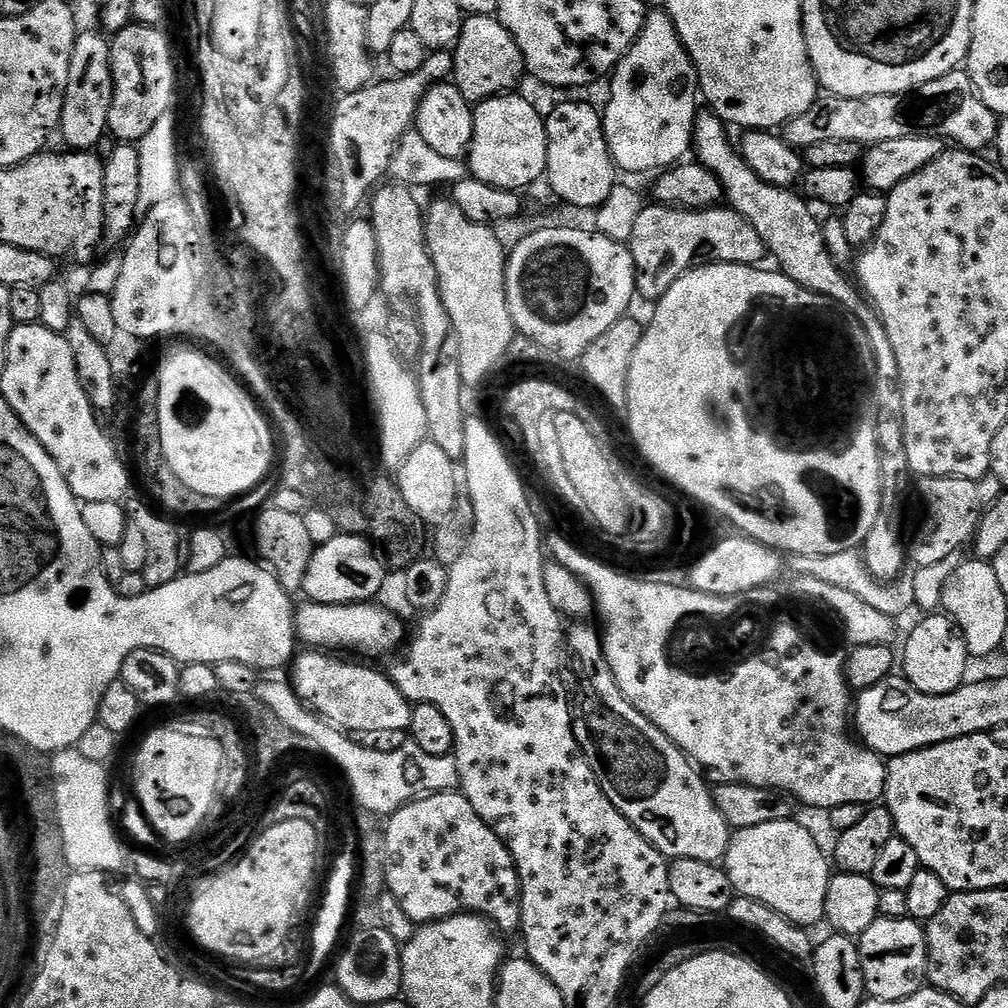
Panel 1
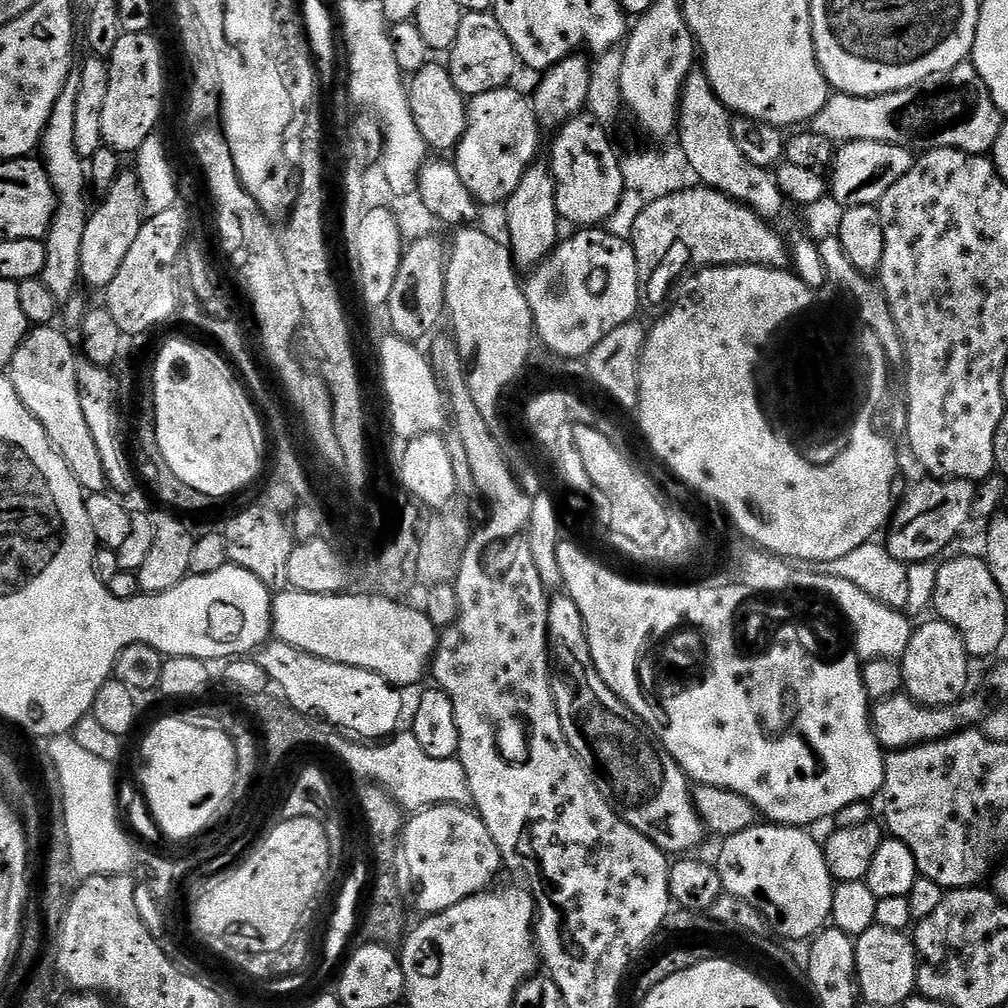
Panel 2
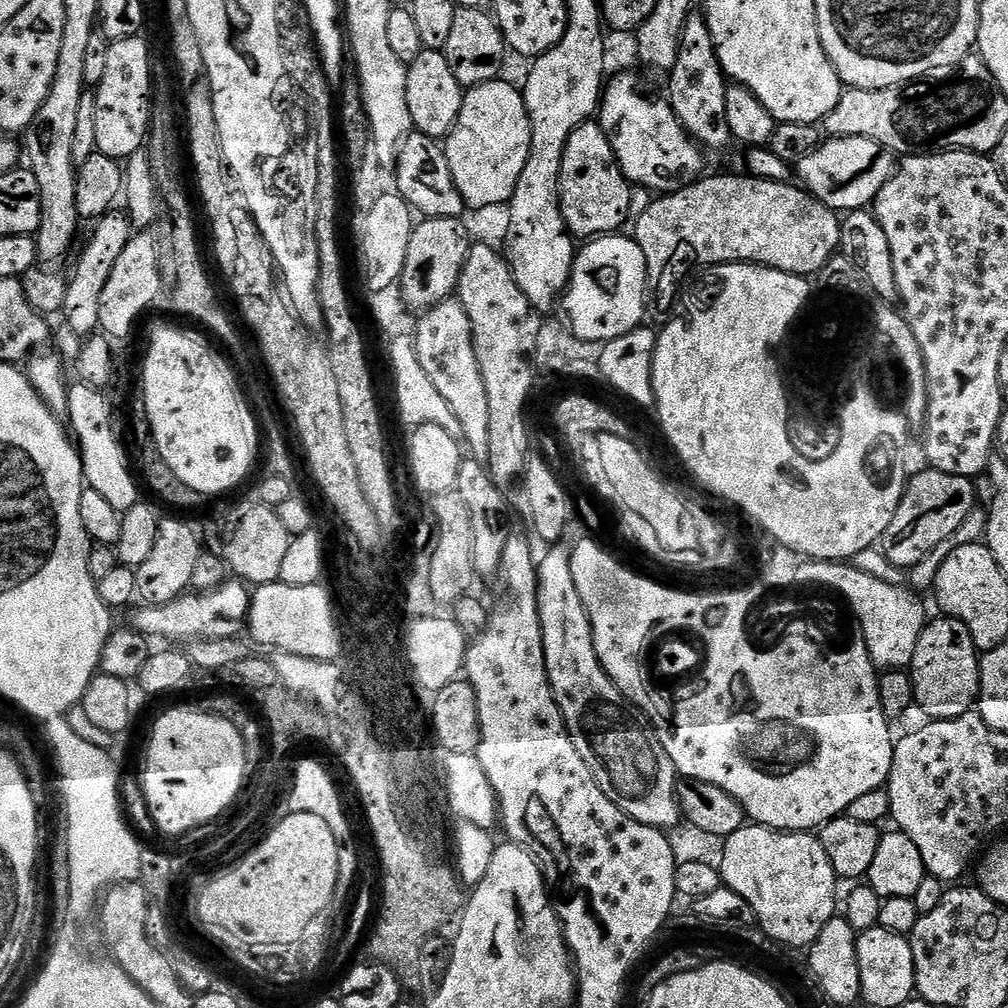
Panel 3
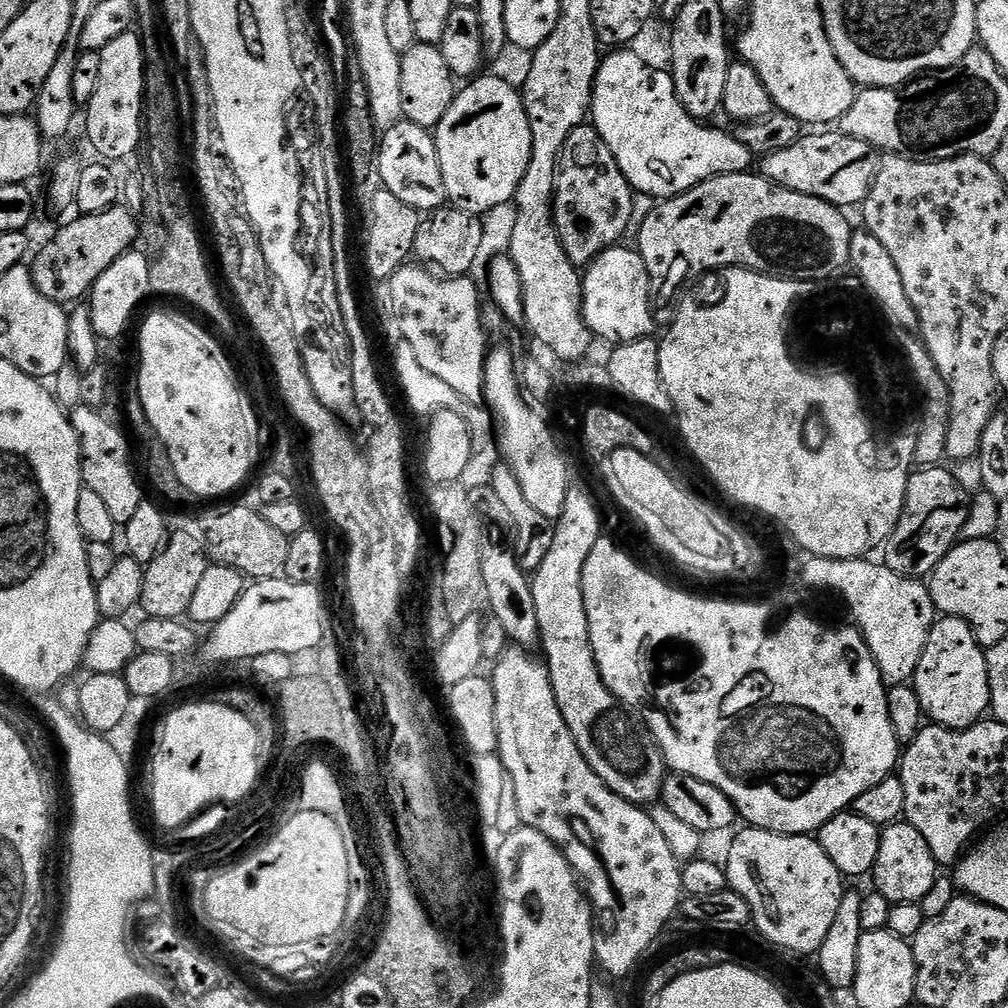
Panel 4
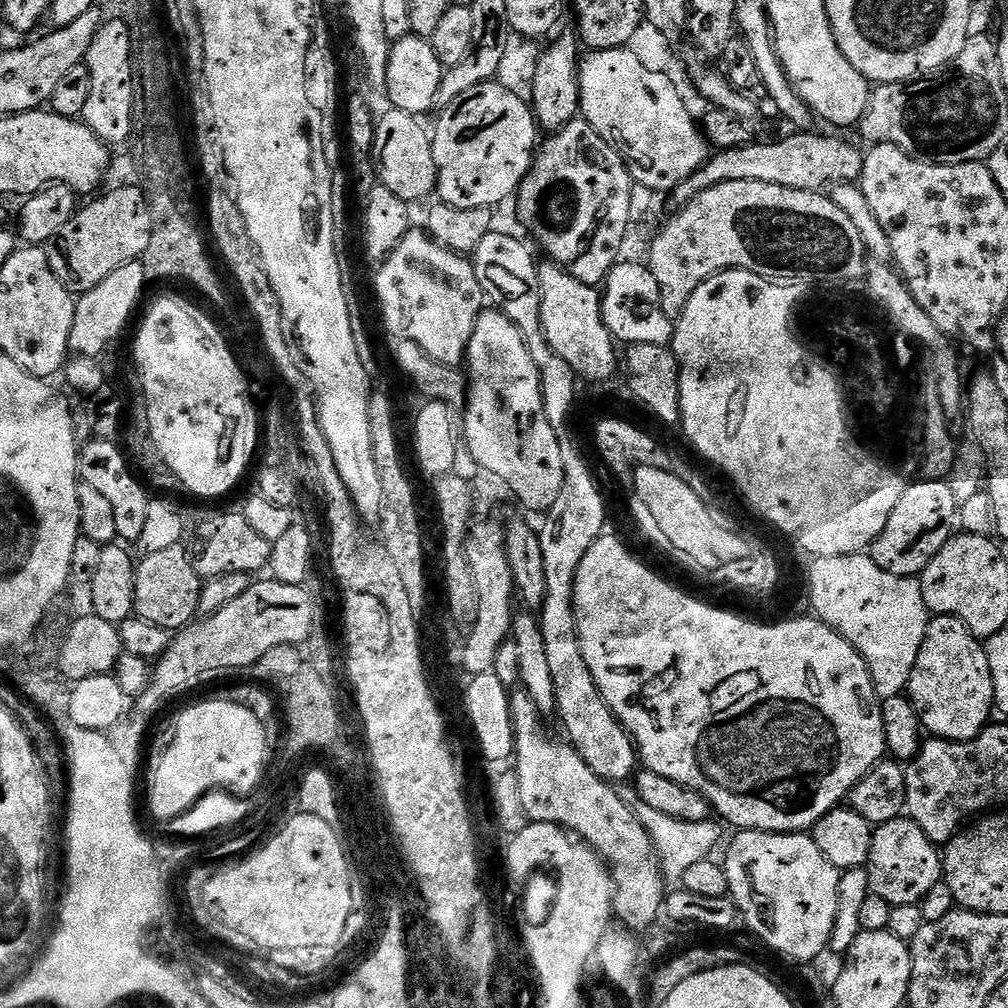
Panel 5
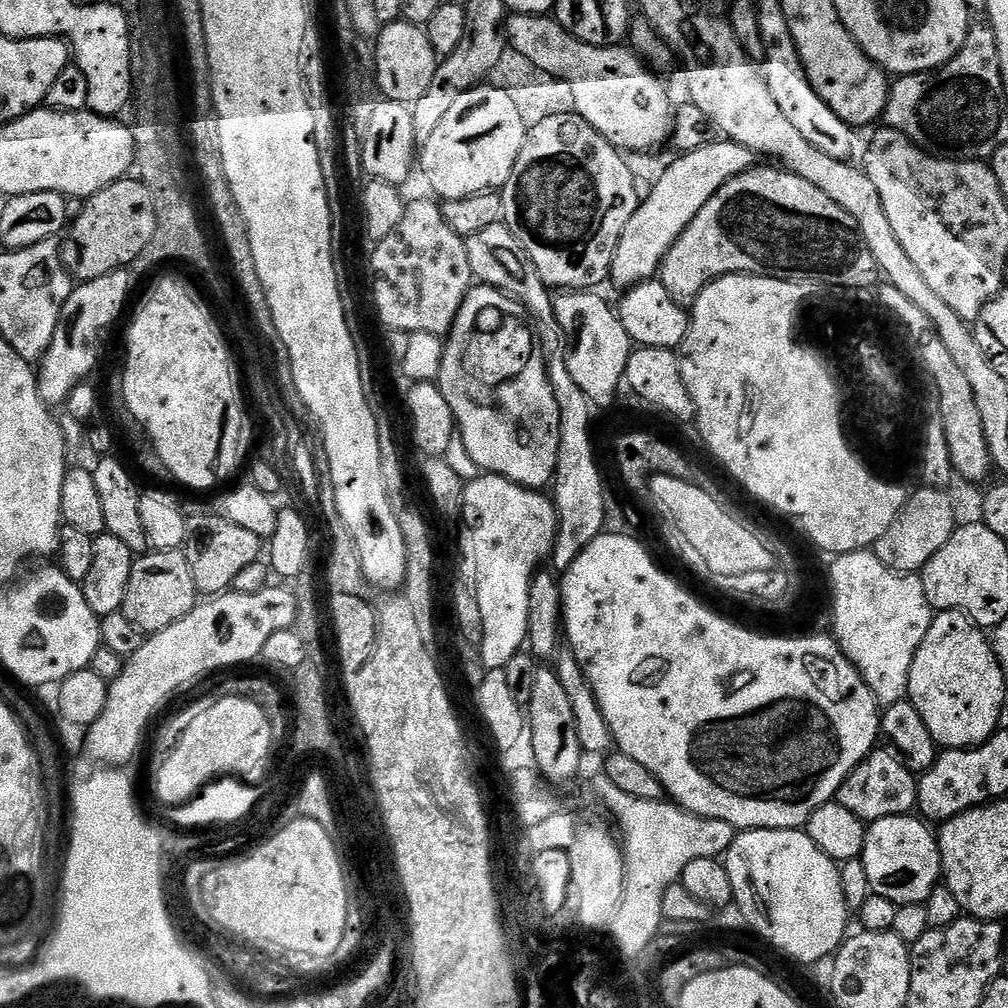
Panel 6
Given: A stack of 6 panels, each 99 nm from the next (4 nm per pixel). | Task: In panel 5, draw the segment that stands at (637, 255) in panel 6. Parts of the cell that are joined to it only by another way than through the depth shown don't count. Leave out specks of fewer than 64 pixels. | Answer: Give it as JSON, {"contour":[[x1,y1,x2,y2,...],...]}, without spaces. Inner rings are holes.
{"contour":[[804,130,800,136,788,136,773,144,753,142,740,148,717,151,689,180,683,180,676,189,677,205,683,206,699,192,727,180,757,180,774,182,774,186,790,186,807,192,828,190,837,183,859,181,864,166,864,152,836,136,815,136,812,130]]}

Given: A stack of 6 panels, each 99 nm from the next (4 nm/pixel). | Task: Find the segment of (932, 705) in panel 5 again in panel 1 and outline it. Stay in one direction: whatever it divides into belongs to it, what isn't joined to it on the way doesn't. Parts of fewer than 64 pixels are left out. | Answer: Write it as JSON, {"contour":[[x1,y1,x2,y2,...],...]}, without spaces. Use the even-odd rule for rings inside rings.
{"contour":[[946,614,925,615,914,634,904,640,905,664,903,677,922,694,945,696,965,683,970,657,964,636]]}

